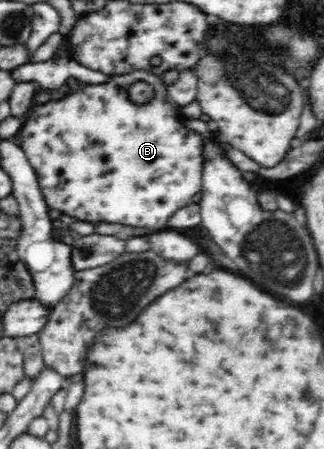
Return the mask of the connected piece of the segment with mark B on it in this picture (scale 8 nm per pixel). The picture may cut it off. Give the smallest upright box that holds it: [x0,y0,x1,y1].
[20,69,206,229]

